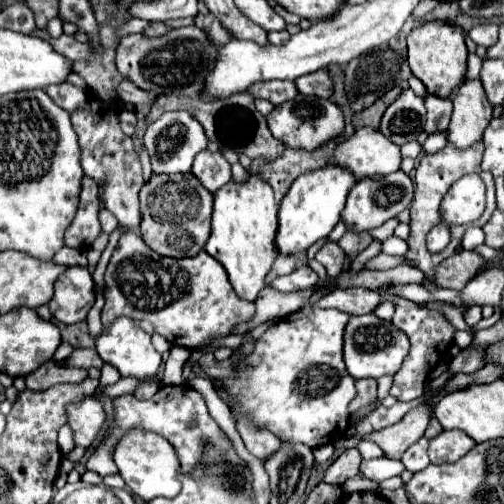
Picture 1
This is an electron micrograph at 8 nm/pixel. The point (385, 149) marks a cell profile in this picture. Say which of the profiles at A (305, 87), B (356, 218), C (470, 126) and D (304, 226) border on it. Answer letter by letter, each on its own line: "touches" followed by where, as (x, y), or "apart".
A: apart
B: touches (378, 175)
C: apart
D: touches (344, 169)

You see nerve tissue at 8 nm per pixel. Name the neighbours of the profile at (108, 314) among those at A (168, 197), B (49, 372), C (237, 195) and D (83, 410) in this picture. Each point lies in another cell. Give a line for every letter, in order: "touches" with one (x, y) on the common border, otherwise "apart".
A: touches (167, 256)
B: apart
C: touches (227, 277)
D: apart

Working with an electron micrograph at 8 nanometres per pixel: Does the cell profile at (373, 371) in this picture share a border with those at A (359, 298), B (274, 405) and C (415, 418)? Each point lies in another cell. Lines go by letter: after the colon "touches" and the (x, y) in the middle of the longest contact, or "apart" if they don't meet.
A: touches (361, 314)
B: touches (342, 351)
C: apart

